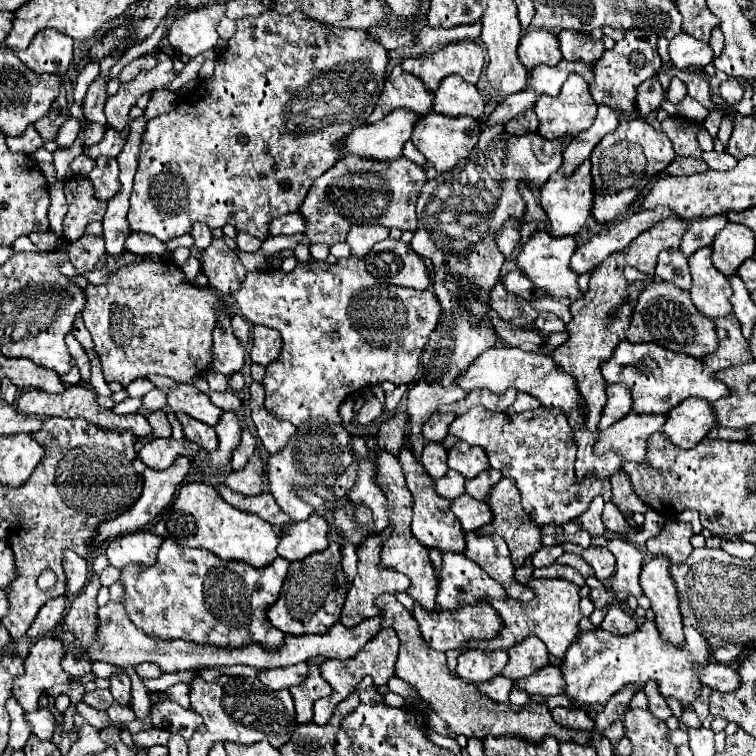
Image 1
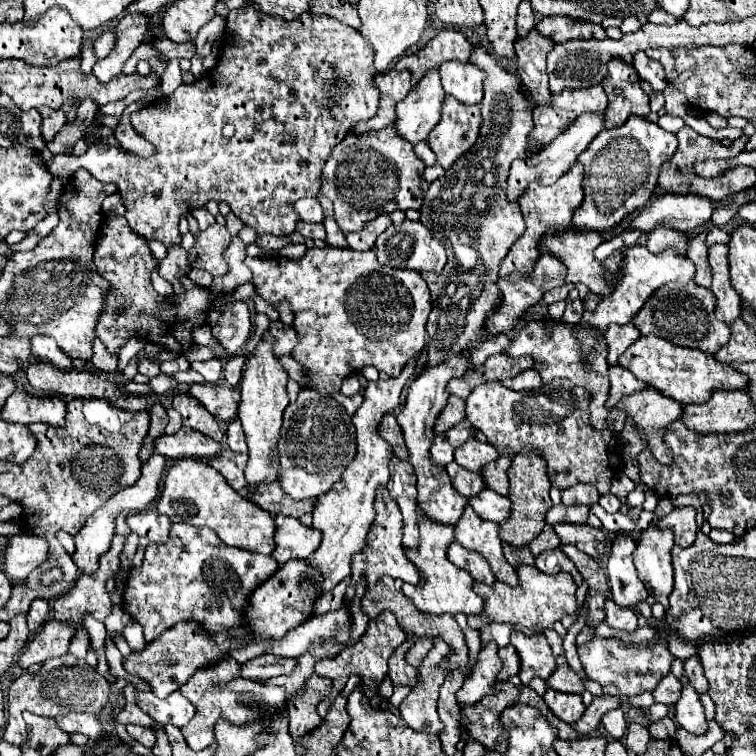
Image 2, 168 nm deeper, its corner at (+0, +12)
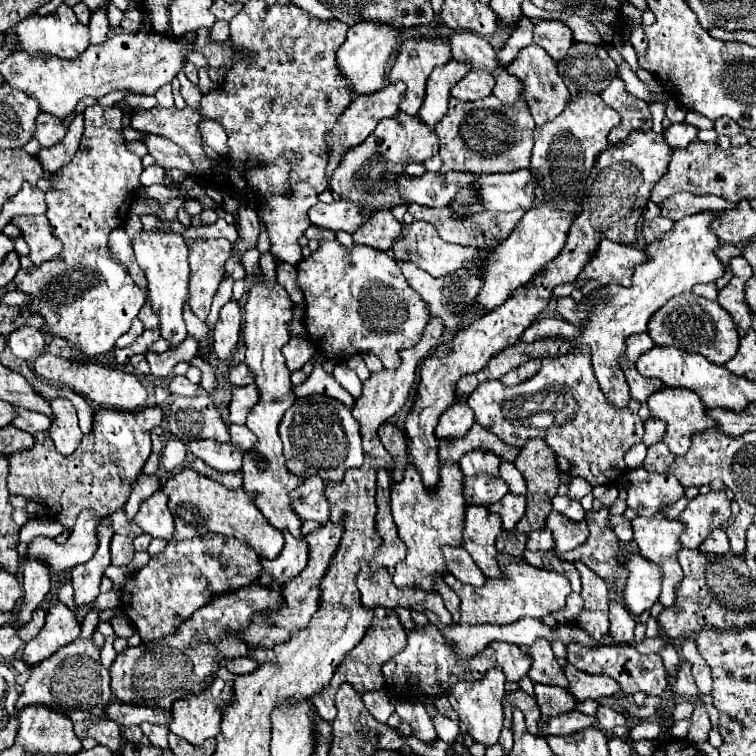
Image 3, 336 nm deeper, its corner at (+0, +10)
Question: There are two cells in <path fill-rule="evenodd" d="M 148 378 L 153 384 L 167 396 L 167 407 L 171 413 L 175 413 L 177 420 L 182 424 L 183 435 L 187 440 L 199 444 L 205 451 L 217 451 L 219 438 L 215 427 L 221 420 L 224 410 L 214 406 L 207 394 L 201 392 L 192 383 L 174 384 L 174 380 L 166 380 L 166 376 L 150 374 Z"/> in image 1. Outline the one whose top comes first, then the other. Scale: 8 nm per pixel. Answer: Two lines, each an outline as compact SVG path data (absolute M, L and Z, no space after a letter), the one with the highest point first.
M150 374L148 378L167 396L167 407L171 413L185 412L212 427L218 425L224 410L214 406L207 394L201 392L192 383L174 384L174 380L166 380L166 376Z
M175 412L175 415L182 424L183 435L187 440L199 444L205 451L217 451L219 438L215 427L203 424L202 421L188 416L185 412Z

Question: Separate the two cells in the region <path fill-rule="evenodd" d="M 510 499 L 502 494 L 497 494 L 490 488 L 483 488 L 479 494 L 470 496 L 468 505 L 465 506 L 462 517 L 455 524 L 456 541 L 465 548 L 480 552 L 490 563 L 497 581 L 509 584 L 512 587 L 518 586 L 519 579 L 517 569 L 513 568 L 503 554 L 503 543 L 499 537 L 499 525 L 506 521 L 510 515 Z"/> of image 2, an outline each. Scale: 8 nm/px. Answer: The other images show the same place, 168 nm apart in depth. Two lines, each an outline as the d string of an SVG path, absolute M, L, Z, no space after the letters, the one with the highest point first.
M483 488L479 494L470 496L468 499L468 505L474 509L474 512L484 520L489 522L501 522L506 521L508 515L510 515L510 499L502 494L497 494L490 488Z
M467 505L455 524L455 537L462 546L480 552L486 558L497 581L515 587L519 584L517 569L504 557L499 530L499 524L482 519Z

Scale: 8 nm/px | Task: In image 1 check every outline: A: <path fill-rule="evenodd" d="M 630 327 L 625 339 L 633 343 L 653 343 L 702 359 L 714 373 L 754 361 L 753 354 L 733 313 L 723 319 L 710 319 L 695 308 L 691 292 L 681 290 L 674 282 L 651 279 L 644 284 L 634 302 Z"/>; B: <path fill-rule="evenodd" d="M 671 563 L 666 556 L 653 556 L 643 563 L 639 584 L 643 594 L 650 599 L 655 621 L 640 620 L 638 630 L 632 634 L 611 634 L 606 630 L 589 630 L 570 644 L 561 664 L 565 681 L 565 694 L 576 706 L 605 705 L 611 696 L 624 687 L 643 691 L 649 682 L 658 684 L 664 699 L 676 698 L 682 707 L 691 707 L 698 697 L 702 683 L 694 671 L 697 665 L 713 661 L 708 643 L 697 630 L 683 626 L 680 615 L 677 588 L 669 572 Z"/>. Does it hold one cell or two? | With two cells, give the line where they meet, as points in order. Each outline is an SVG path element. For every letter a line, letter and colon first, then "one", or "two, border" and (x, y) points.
A: two, border (714, 319), (718, 345), (714, 351), (700, 358)
B: two, border (655, 621), (659, 633), (665, 639), (676, 644), (680, 644), (683, 640), (683, 626)

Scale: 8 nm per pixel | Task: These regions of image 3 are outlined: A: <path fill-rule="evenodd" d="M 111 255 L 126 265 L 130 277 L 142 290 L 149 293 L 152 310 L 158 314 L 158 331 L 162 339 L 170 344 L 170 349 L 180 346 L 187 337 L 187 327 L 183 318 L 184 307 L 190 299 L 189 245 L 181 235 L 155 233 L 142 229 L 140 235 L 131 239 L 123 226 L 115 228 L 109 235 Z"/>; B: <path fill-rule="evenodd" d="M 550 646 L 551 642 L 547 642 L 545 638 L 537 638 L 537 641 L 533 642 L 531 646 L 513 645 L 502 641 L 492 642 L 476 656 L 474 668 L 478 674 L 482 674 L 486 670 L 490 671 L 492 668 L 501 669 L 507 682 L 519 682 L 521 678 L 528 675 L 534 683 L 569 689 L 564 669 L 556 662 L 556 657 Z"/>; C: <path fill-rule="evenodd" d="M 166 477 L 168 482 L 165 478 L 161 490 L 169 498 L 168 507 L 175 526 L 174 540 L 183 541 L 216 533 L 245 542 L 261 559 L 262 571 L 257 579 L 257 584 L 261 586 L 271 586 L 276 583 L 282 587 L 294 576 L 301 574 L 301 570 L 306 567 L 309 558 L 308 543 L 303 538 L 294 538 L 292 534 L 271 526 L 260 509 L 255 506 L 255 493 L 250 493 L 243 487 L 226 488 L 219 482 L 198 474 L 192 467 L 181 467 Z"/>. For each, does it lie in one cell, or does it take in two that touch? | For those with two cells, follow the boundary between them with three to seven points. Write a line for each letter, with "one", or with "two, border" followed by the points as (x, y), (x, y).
A: two, border (132, 239), (131, 244), (134, 257), (145, 275), (147, 290)
B: two, border (519, 645), (532, 659), (528, 674)
C: two, border (284, 532), (284, 543), (277, 555), (271, 559), (266, 557), (261, 559)

